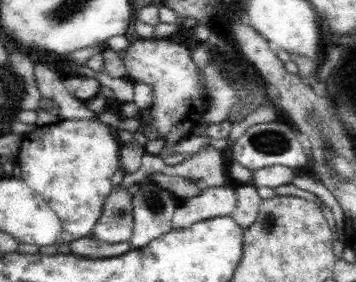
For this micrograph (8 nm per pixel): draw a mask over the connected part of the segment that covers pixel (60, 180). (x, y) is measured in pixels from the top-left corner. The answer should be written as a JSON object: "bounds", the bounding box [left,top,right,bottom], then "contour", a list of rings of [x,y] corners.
{"bounds":[17,119,122,244],"contour":[[[77,119],[60,120],[51,125],[37,126],[33,131],[22,135],[17,163],[20,165],[24,183],[35,191],[61,220],[60,242],[71,244],[72,241],[87,237],[102,214],[102,205],[114,187],[113,175],[122,169],[120,162],[121,141],[109,125],[99,120]]]}

